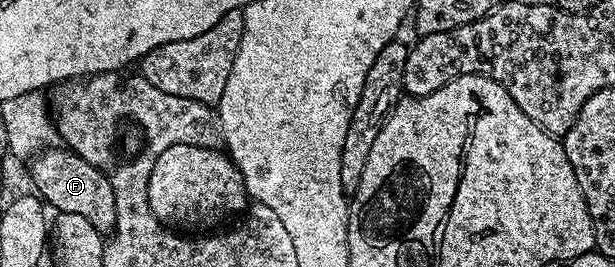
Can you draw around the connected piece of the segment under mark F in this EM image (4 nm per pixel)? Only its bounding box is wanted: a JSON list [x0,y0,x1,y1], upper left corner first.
[29,147,117,235]

